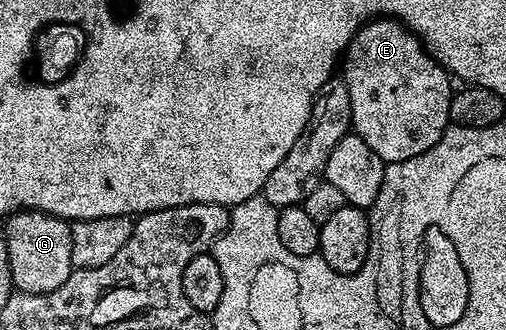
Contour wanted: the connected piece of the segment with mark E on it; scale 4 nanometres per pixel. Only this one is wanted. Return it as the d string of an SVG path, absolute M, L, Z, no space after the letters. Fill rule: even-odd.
M379 17L364 24L346 47L340 63L340 75L348 85L348 101L352 101L350 122L353 134L360 136L368 149L379 155L385 164L408 161L408 157L416 157L432 149L446 128L451 126L451 76L428 54L422 40L413 31L409 31L405 23L389 17Z

